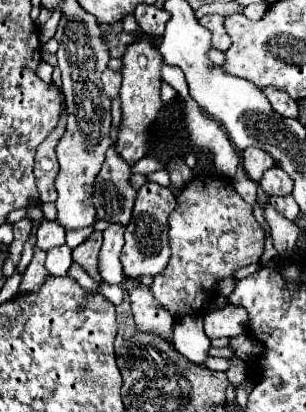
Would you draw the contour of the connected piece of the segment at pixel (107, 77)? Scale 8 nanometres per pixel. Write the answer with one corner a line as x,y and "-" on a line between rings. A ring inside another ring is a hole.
106,69
106,71
102,73
102,85
104,85
104,93
106,93
110,99
116,99
118,93
120,93
120,71

